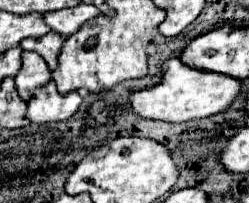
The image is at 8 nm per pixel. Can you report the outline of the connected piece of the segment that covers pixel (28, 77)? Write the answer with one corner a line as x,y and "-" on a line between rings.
22,52
22,68
16,74
16,90
22,100
30,100
38,88
50,82
50,70
36,52

